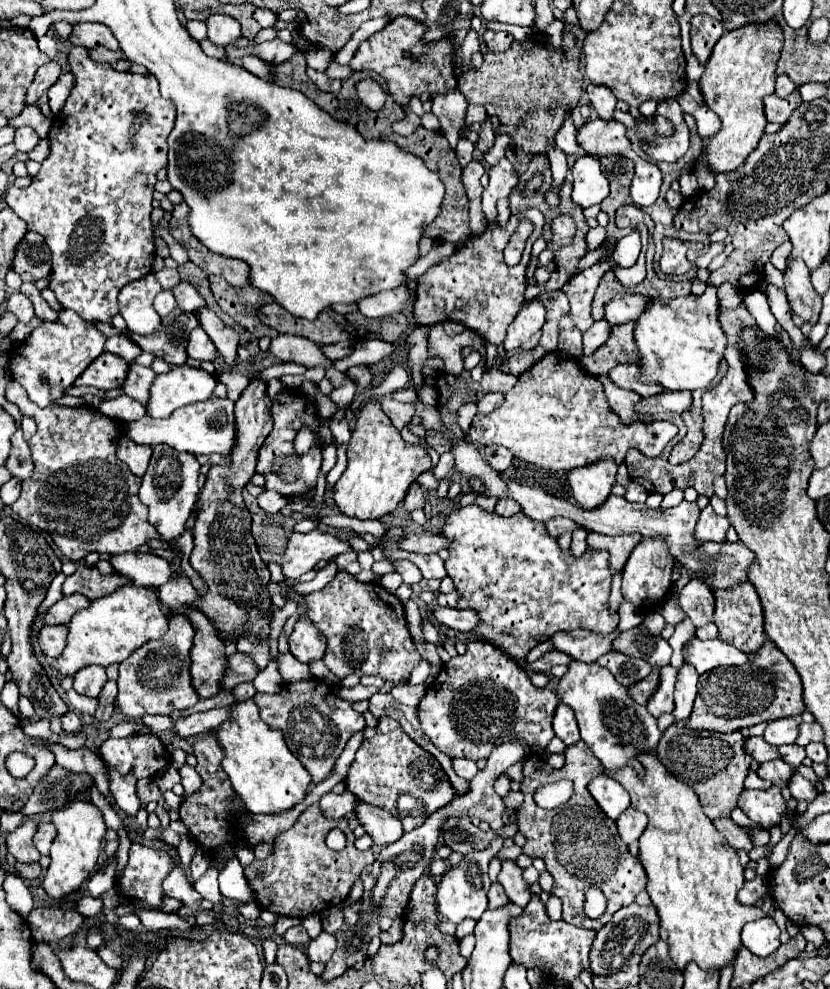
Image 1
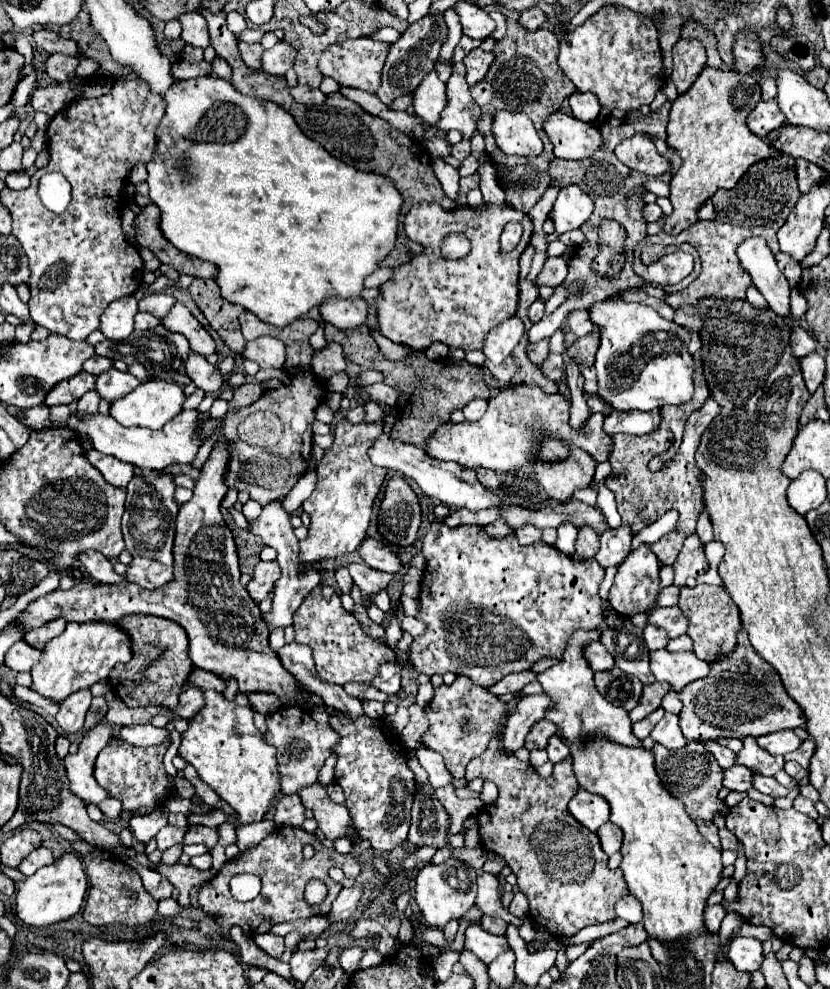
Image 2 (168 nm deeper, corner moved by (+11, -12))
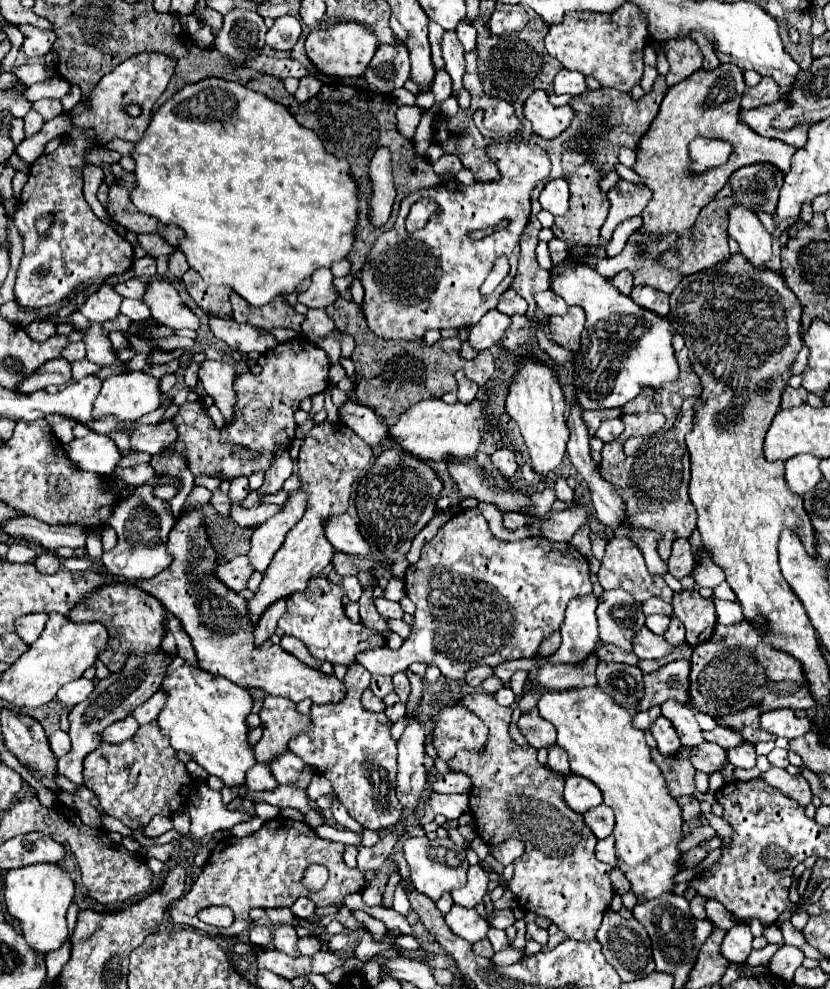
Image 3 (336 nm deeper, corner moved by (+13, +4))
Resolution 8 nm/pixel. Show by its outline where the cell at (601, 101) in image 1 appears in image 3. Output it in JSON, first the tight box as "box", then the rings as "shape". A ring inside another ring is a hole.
{"box":[555,70,587,96],"shape":[[[559,70],[555,80],[555,94],[571,94],[571,96],[577,96],[577,94],[583,94],[587,90],[587,84],[585,84],[585,76],[581,72],[571,72],[571,70]]]}

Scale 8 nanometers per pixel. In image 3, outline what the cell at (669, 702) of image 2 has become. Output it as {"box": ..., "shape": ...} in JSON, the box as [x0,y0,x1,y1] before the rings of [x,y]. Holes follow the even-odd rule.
{"box":[661,700,705,746],"shape":[[[667,700],[667,702],[661,706],[661,712],[663,712],[663,716],[667,716],[667,718],[675,724],[683,746],[699,746],[699,744],[705,742],[703,730],[701,730],[701,726],[697,724],[691,708],[679,704],[677,700]]]}

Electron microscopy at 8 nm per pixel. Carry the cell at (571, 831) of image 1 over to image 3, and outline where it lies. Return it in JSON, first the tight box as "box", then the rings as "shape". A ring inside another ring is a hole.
{"box":[447,692,613,940],"shape":[[[487,692],[469,694],[463,698],[463,704],[489,728],[489,738],[481,750],[461,750],[447,762],[453,772],[465,772],[473,780],[469,802],[477,820],[477,834],[489,846],[509,838],[525,844],[523,856],[513,862],[515,874],[509,882],[509,890],[517,896],[523,910],[549,918],[571,940],[595,938],[613,898],[609,882],[613,866],[595,858],[595,834],[587,828],[583,816],[565,804],[565,776],[539,764],[535,748],[519,746],[511,740],[507,728],[513,710],[509,706],[497,704]]]}

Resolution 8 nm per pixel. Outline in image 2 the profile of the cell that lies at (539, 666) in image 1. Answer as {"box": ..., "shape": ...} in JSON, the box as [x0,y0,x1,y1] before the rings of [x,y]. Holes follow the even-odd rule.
{"box":[489,670,535,696],"shape":[[[525,670],[519,674],[509,674],[503,680],[499,680],[497,684],[493,684],[489,688],[489,692],[493,692],[495,696],[507,696],[511,692],[519,692],[525,684],[529,684],[533,680],[535,680],[535,672],[531,672],[531,670]]]}

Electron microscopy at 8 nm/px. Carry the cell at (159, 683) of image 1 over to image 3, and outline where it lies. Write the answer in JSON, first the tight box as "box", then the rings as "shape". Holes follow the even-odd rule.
{"box":[101,484,175,582],"shape":[[[151,484],[137,486],[127,498],[119,500],[115,506],[115,516],[111,516],[111,528],[117,532],[119,542],[101,558],[107,572],[123,576],[129,582],[137,578],[151,578],[163,572],[163,568],[171,564],[171,556],[167,554],[167,536],[173,528],[173,522],[175,518],[171,506],[155,496],[155,488]]]}

